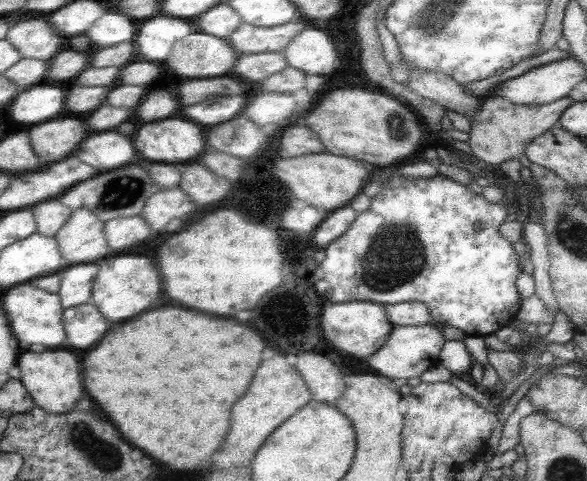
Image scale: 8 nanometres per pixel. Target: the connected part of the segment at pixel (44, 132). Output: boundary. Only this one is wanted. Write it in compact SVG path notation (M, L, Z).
M63 117L29 129L29 144L39 163L53 163L67 157L85 139L83 125L75 117Z

